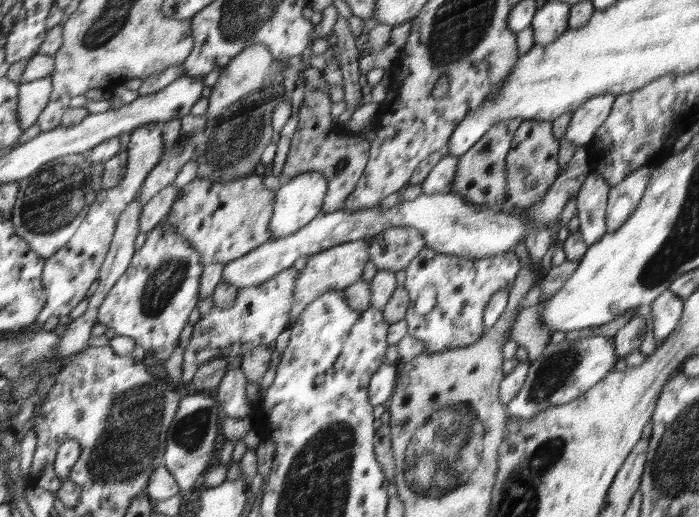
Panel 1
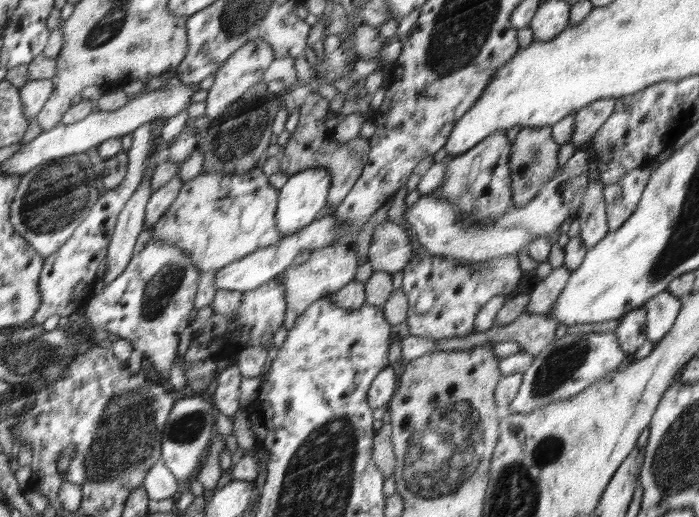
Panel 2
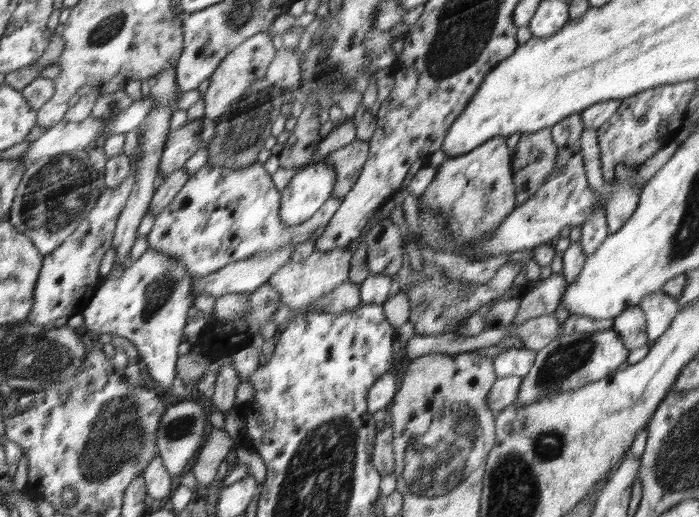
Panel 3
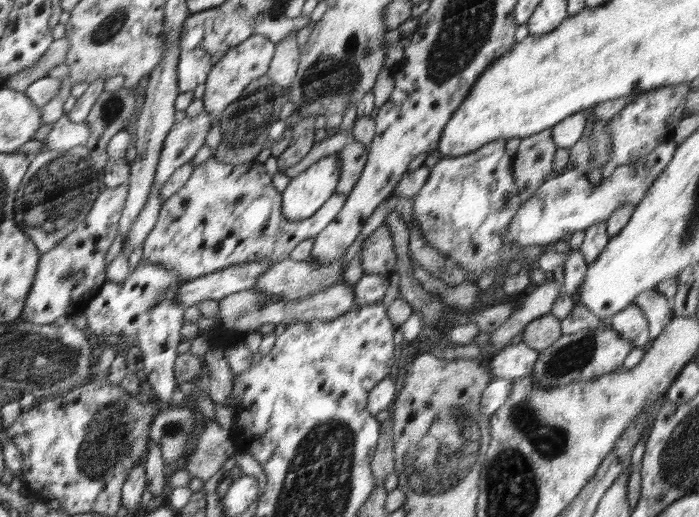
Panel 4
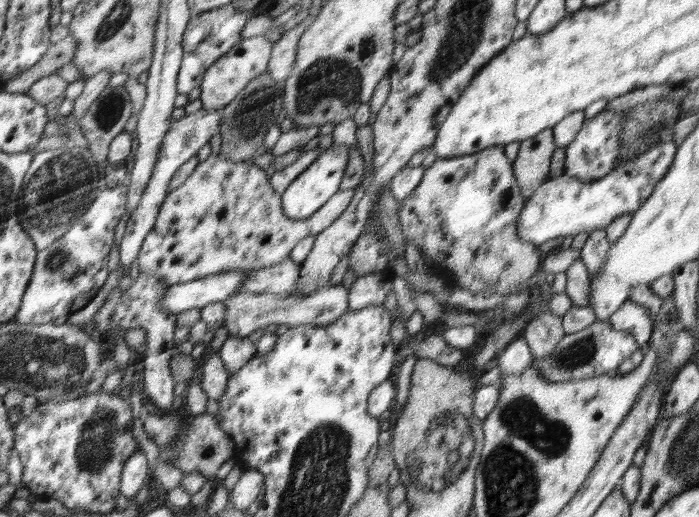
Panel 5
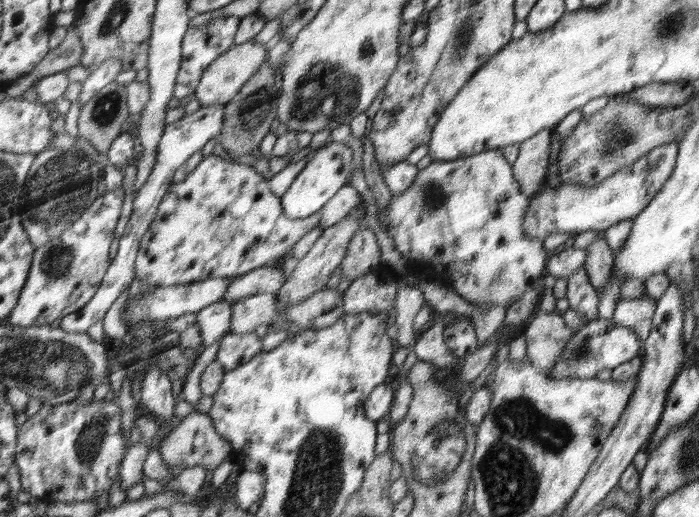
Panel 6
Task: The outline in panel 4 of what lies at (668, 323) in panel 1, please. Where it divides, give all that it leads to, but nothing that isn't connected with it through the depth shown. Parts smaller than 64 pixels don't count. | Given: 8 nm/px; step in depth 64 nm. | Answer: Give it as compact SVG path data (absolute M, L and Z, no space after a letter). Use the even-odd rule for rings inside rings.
M657 288L640 293L635 298L634 304L644 311L646 320L648 320L650 338L653 342L674 316L672 304L668 298L657 291Z

